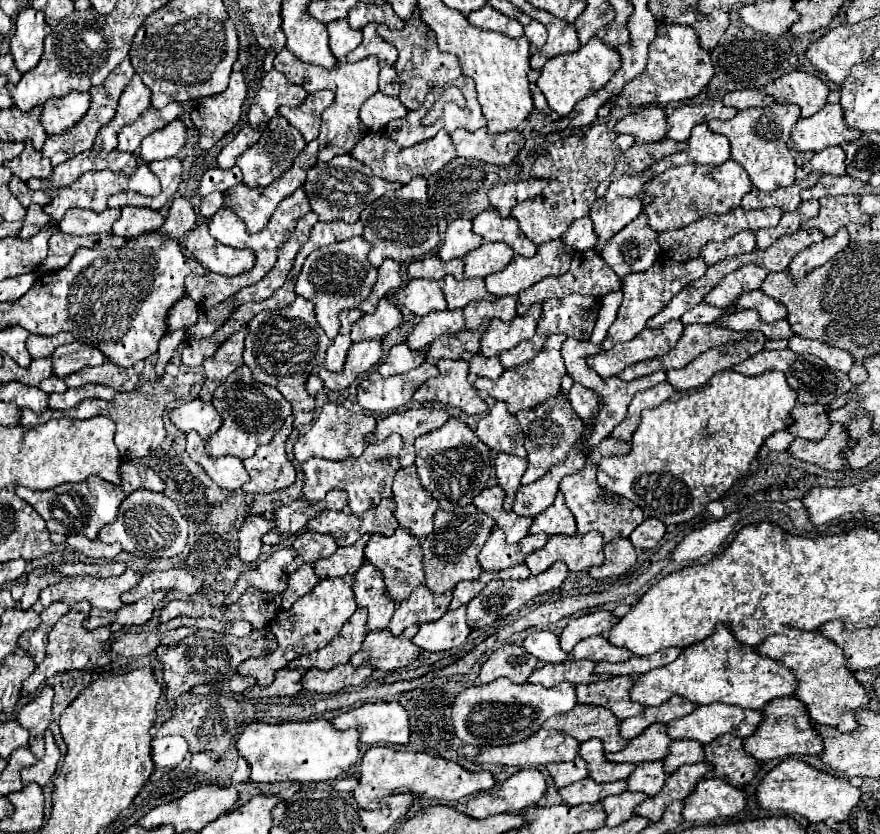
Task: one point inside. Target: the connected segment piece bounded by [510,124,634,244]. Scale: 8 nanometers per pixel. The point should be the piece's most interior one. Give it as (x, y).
(574, 166)

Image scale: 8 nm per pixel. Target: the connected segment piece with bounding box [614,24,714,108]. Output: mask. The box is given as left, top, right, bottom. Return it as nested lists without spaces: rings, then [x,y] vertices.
[[[660,24],[654,42],[650,44],[650,56],[646,70],[624,86],[624,90],[614,98],[616,106],[664,106],[668,102],[678,102],[694,98],[714,76],[710,54],[698,44],[698,36],[692,26],[684,24]]]

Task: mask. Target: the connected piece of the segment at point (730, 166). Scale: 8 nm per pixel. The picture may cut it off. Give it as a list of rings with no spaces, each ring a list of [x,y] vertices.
[[[728,160],[720,166],[684,164],[678,168],[670,168],[644,184],[642,192],[648,194],[652,202],[644,204],[642,212],[648,216],[648,224],[652,230],[676,230],[704,214],[726,214],[726,210],[738,206],[744,194],[748,194],[750,190],[752,182],[746,170],[734,160]]]

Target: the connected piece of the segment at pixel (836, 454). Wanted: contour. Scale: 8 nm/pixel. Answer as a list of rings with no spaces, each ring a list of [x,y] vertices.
[[[828,430],[828,434],[820,442],[810,442],[810,440],[804,440],[804,438],[796,438],[790,444],[788,450],[800,460],[818,464],[822,468],[840,470],[846,464],[844,456],[840,456],[842,446],[846,446],[846,436],[844,434],[832,434]]]

